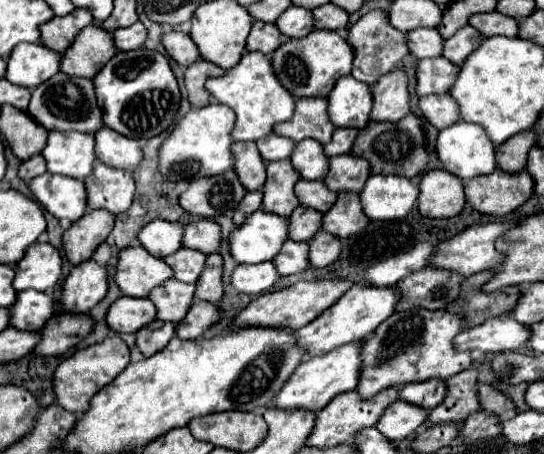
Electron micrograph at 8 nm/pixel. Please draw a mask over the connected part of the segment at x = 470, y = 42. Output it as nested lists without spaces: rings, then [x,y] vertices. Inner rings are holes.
[[[463,26],[459,32],[455,32],[451,38],[443,42],[441,56],[445,56],[449,62],[459,66],[459,62],[463,62],[463,58],[467,58],[467,54],[471,54],[471,50],[475,50],[475,46],[479,46],[481,40],[483,40],[483,34],[479,34],[471,26]]]

